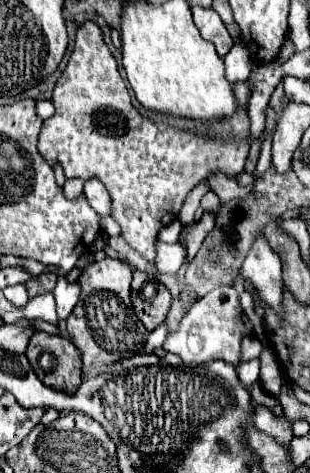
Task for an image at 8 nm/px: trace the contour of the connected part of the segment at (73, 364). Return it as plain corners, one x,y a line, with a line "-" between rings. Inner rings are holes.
36,333
32,335
26,357
38,373
38,379
44,381
44,385
50,385
52,389
58,389
62,393
76,393
78,385
82,383
82,353
64,337
58,335
46,335
46,333
-
40,353
52,353
58,361
54,371
44,371
38,365

